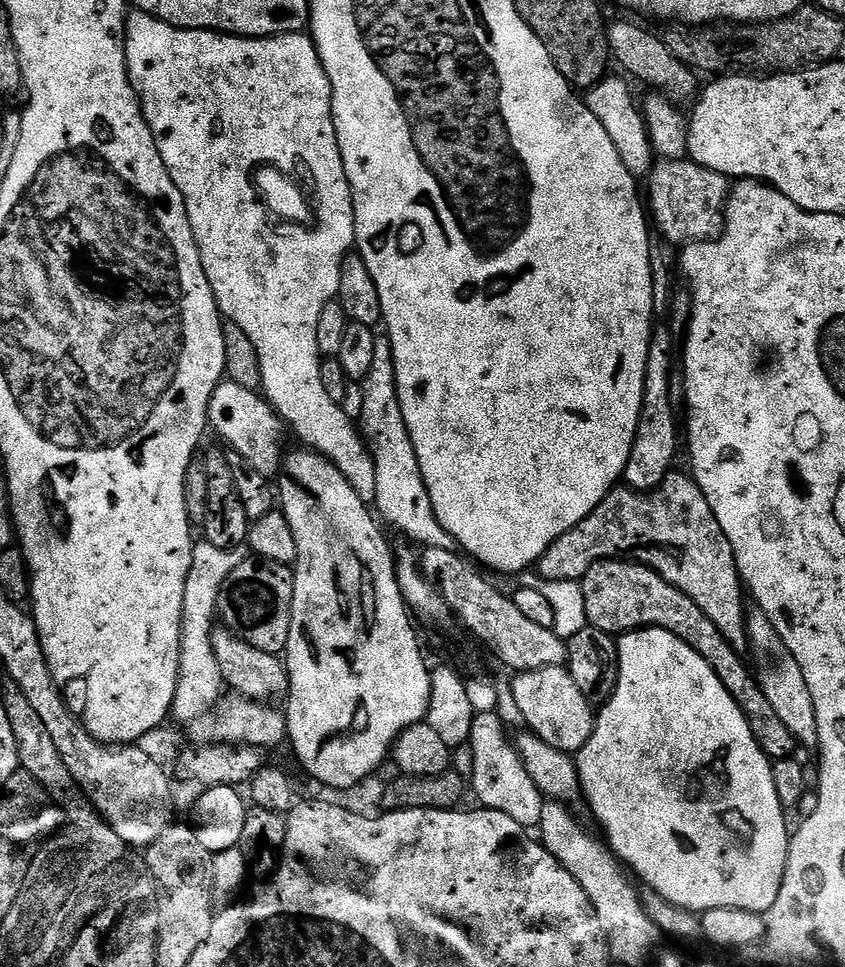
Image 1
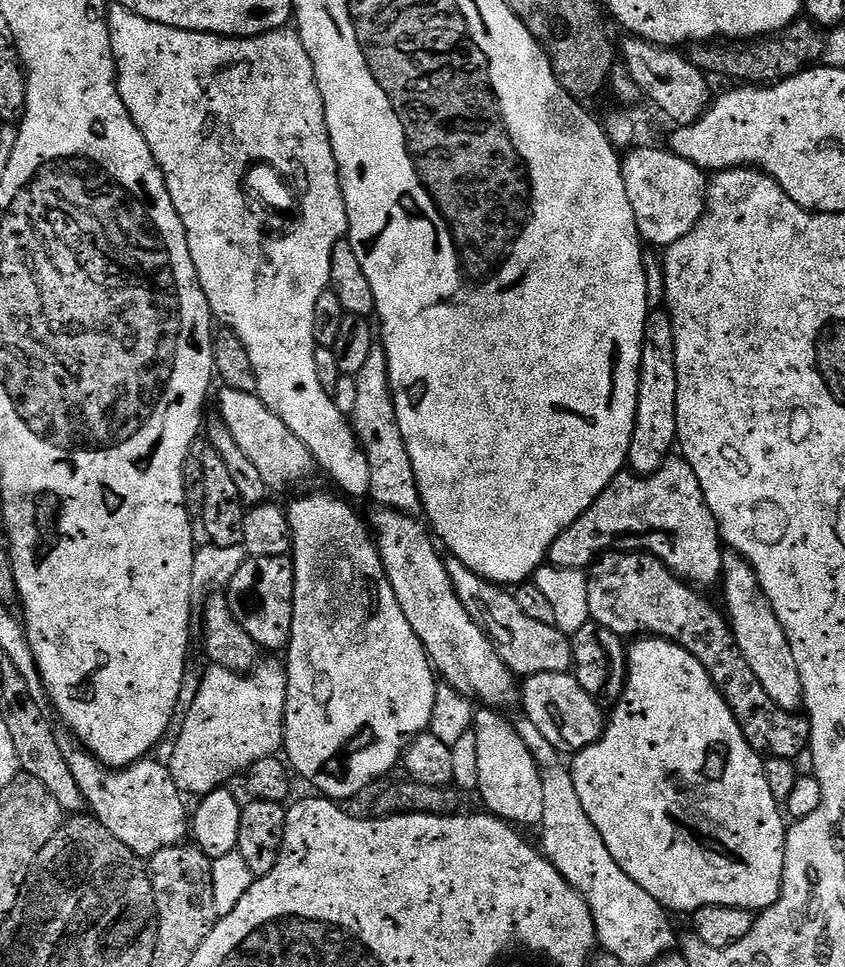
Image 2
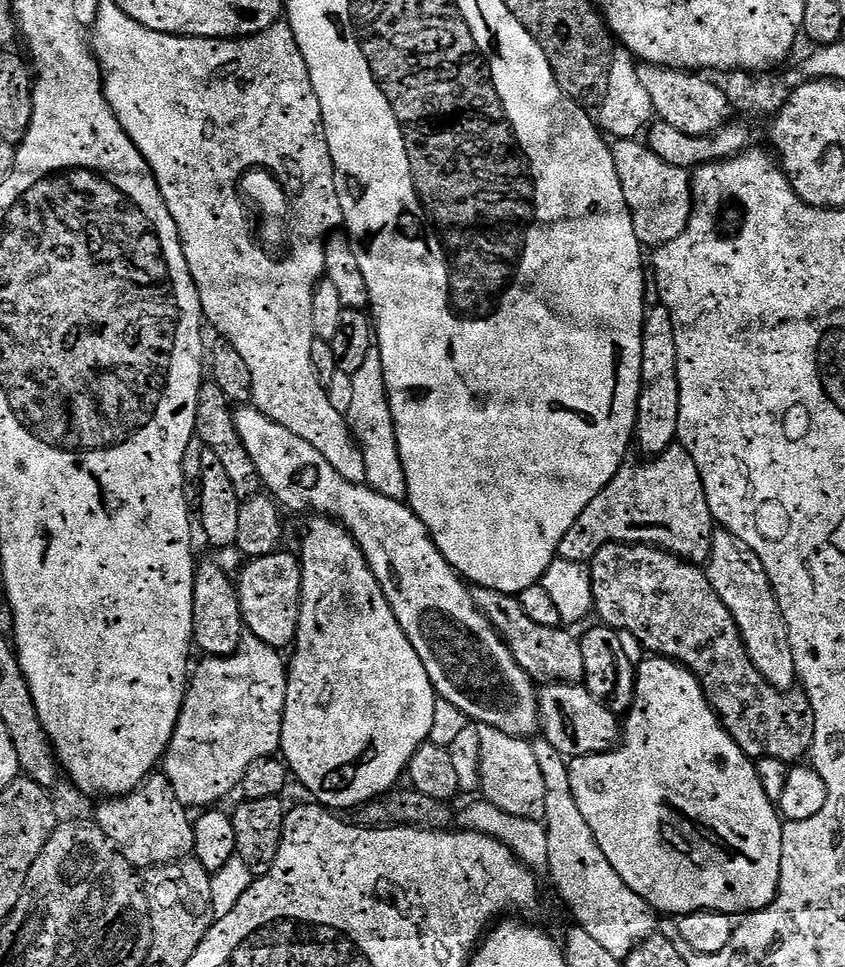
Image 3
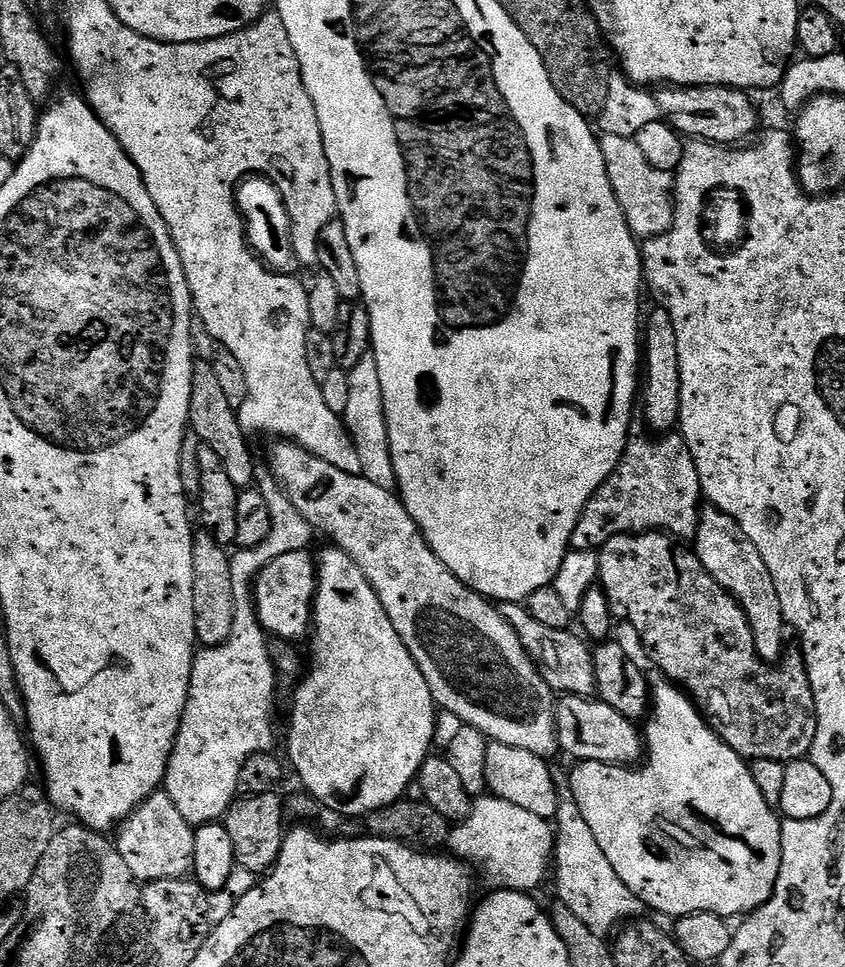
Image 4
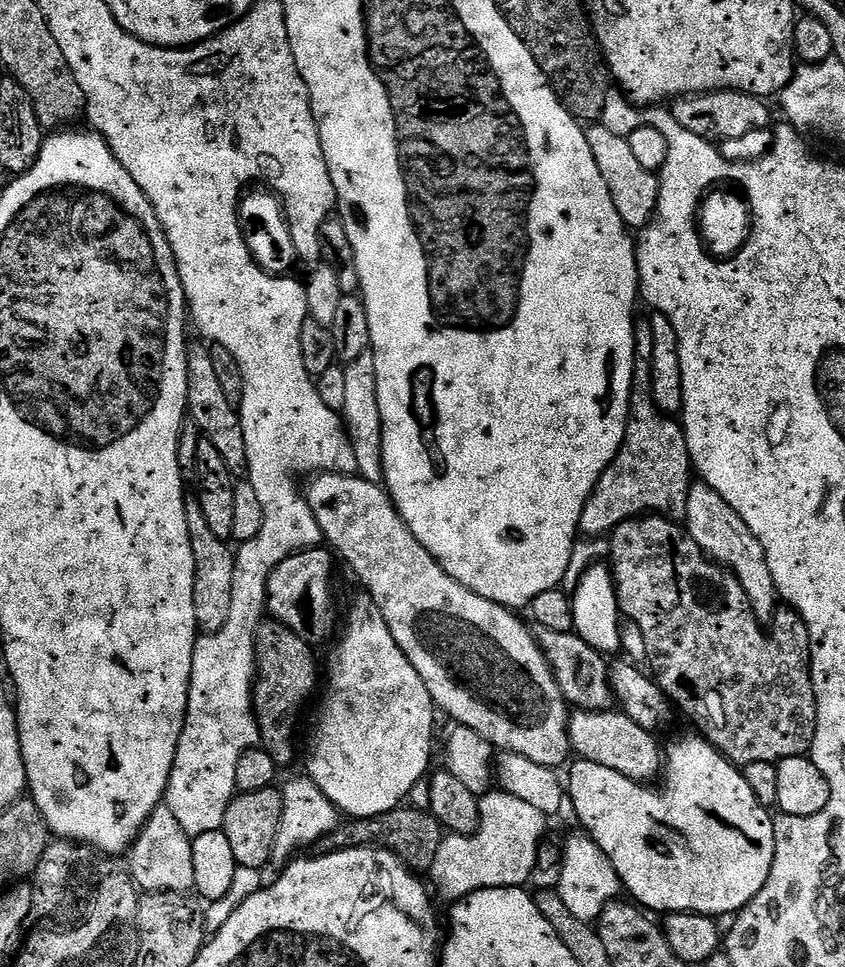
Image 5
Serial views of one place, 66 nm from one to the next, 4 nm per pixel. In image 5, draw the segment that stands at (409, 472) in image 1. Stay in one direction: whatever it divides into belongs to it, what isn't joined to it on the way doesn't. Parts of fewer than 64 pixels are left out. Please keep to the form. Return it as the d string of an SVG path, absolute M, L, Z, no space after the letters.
M372 351L358 354L354 362L343 365L346 374L346 406L342 413L342 428L348 437L348 445L354 450L358 462L358 474L366 482L383 485L382 466L382 414L378 410L378 370Z

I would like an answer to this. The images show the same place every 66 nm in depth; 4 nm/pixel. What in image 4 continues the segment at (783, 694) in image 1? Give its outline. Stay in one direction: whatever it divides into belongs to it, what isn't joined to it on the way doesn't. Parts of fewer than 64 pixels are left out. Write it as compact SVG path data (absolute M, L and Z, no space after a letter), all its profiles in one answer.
M704 506L700 509L694 551L710 576L742 606L747 621L750 622L751 633L754 634L756 652L764 661L777 663L786 650L786 625L773 575L767 569L758 548L746 538L746 534L738 526L738 522L730 518L730 514L711 506Z

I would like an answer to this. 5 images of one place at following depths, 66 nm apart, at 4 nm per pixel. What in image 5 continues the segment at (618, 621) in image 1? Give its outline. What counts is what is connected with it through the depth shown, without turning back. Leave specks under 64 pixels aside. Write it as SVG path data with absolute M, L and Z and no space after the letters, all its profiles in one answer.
M649 514L635 520L627 520L610 533L609 554L612 577L616 583L616 597L620 603L620 610L625 621L633 620L640 631L640 640L644 643L644 652L648 655L647 667L654 677L656 684L662 689L668 699L677 709L680 708L696 723L695 731L710 741L730 763L743 766L750 762L770 762L777 765L780 760L794 758L795 756L807 757L812 750L814 734L816 733L816 699L814 698L814 682L812 681L812 655L810 654L810 638L806 630L806 622L802 622L800 613L791 610L777 611L770 621L768 636L763 632L760 621L756 619L748 605L747 594L736 576L715 560L709 559L694 538L688 533L687 527L681 526L667 516Z

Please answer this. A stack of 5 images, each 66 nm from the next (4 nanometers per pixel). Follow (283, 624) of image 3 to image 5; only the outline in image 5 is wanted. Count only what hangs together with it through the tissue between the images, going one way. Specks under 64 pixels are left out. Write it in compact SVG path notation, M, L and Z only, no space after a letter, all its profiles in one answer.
M327 547L308 548L305 552L287 556L281 564L274 566L268 579L266 608L271 619L277 624L285 624L290 630L294 630L294 634L316 646L323 642L324 635L332 624L332 560L334 561L333 553Z

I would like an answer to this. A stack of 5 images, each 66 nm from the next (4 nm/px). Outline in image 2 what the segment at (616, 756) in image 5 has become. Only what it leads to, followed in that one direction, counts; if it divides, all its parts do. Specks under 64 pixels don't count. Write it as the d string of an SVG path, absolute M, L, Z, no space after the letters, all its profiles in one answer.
M563 672L527 677L522 684L522 704L523 700L523 715L538 726L543 737L561 754L581 752L586 746L598 742L604 733L605 709L597 704L593 696L586 694L586 690L582 690L575 675Z

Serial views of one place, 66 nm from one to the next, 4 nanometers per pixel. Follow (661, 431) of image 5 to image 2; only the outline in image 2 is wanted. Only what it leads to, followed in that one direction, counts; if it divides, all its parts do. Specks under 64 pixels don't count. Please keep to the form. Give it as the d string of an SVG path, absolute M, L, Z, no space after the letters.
M669 458L658 471L649 476L637 476L631 470L617 474L610 482L610 486L606 486L606 490L602 490L598 499L570 527L562 530L562 534L558 534L558 538L550 546L547 559L554 567L587 570L605 552L614 551L646 552L649 556L663 562L673 574L701 589L708 588L711 584L716 586L721 583L726 552L722 547L720 527L706 502L702 482L698 482L698 474L694 474L694 470L688 465L687 460Z

